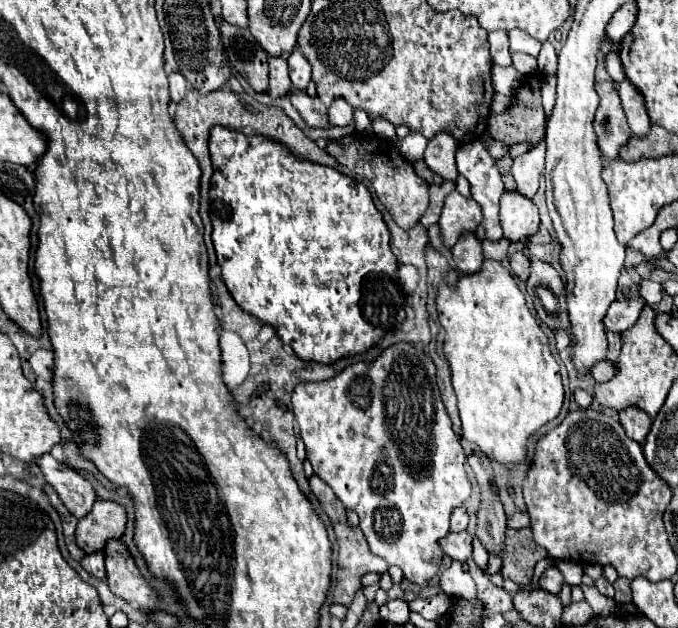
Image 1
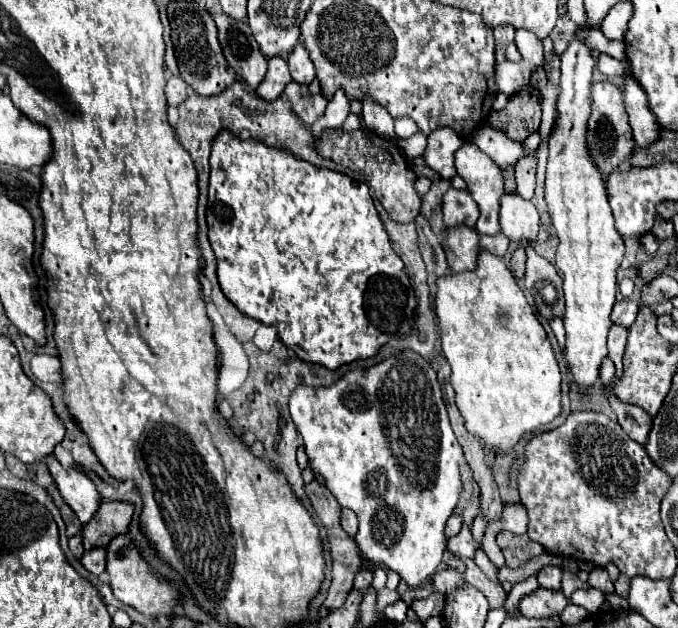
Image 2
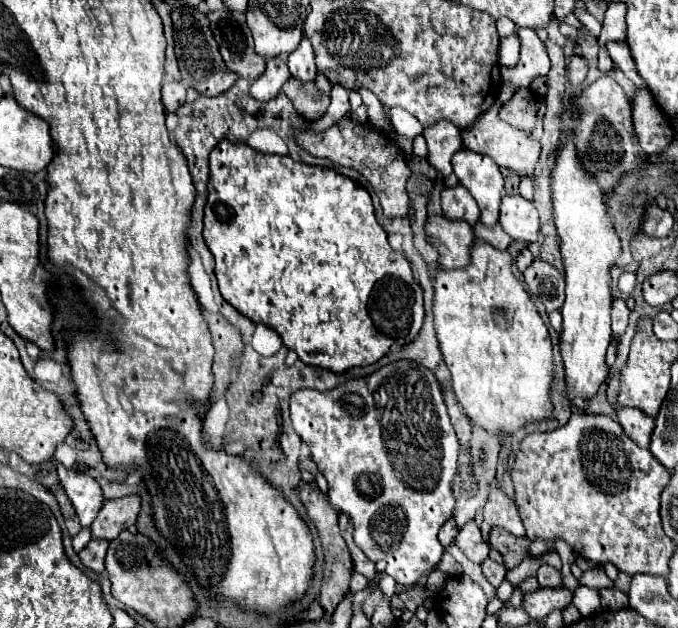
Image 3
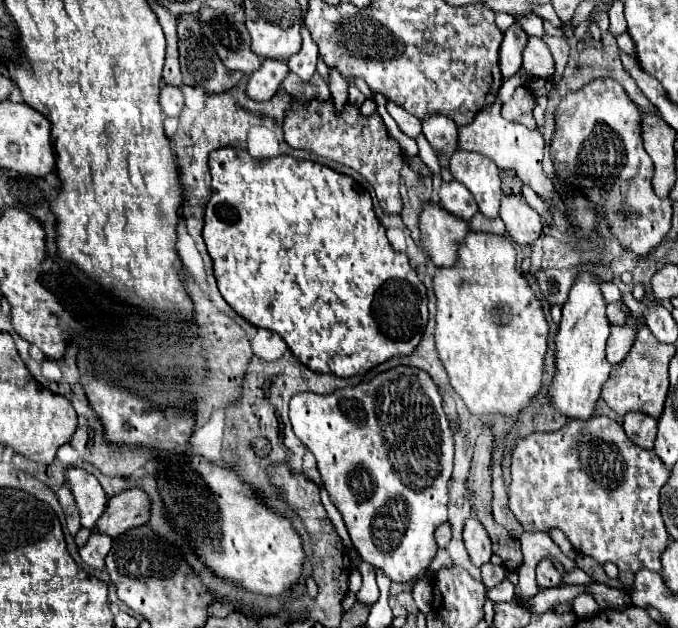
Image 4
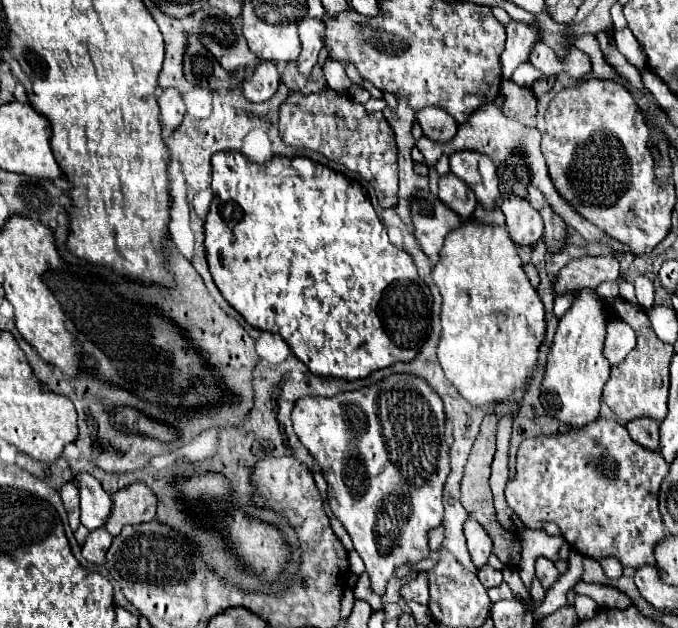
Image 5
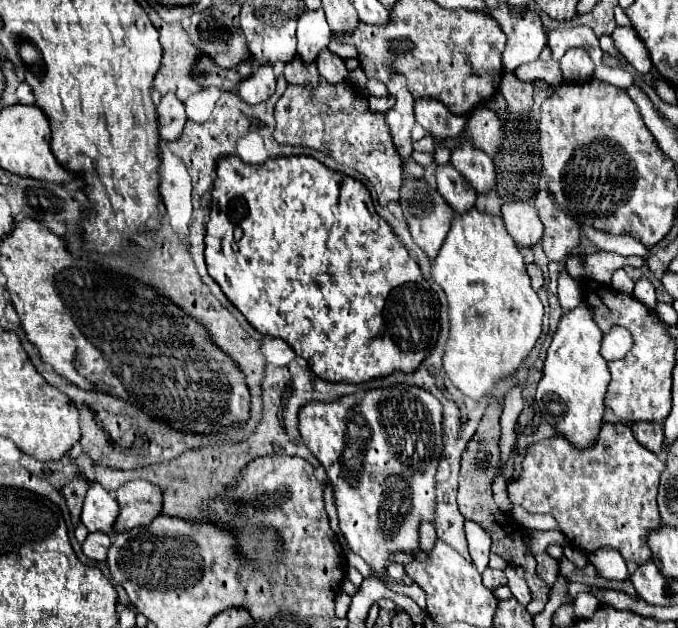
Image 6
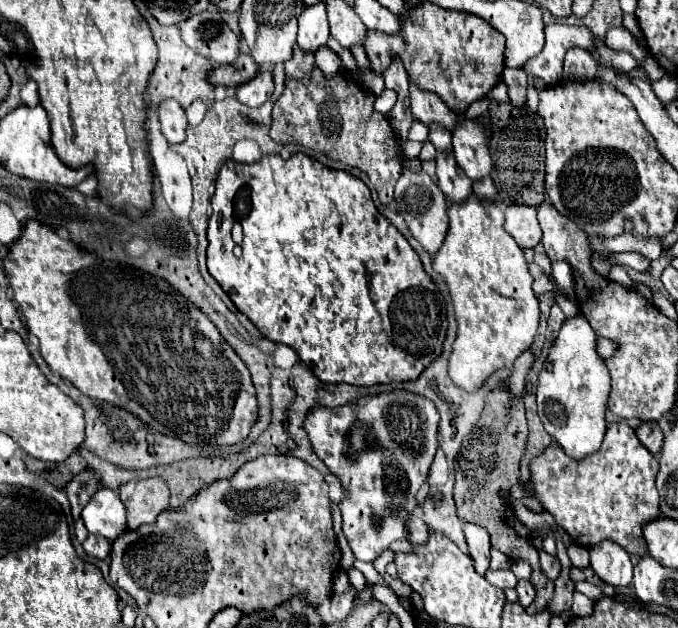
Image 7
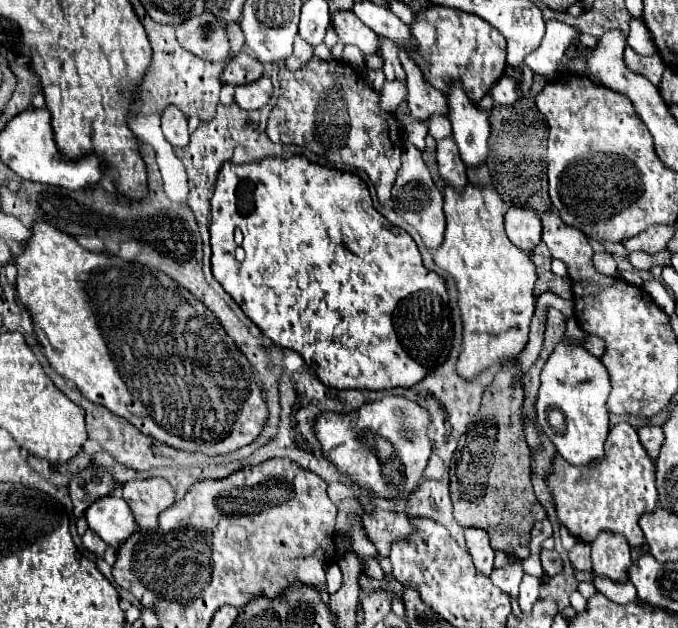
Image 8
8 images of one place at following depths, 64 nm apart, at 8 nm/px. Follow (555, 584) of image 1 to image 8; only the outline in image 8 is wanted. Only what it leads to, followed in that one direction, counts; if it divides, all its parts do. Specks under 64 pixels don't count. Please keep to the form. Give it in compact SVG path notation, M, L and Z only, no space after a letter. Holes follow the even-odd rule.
M542 550L540 560L542 560L542 568L548 576L556 576L562 570L562 560L556 550Z

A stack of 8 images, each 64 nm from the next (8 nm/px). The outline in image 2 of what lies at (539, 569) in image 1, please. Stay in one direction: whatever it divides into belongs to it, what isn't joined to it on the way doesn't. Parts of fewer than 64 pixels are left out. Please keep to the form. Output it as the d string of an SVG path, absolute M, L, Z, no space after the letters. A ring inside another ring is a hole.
M537 575L529 577L523 582L519 582L514 585L513 589L510 591L504 609L509 612L514 608L518 608L518 604L522 596L533 592L540 586L537 581Z

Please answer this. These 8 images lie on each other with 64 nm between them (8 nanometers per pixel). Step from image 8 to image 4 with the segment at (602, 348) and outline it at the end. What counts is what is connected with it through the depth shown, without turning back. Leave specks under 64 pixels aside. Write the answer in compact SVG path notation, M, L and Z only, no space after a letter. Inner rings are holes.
M611 325L610 336L606 344L606 358L608 362L610 364L622 362L622 358L632 348L634 340L636 340L636 336L632 334L632 330L628 326Z

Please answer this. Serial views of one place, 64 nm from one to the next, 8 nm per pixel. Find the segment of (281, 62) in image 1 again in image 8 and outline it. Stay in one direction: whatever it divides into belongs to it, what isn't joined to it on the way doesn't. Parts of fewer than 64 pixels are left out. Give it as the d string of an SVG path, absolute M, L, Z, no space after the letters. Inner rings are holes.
M262 76L260 80L244 86L236 86L234 100L244 110L258 110L268 104L272 96L272 82L268 76Z

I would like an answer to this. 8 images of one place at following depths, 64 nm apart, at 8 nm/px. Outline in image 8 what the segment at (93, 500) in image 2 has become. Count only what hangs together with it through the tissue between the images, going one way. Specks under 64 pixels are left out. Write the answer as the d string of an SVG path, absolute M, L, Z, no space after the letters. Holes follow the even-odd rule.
M104 496L104 500L96 500L88 512L84 512L88 520L88 528L96 532L106 544L118 548L134 530L136 522L134 516L120 496Z

